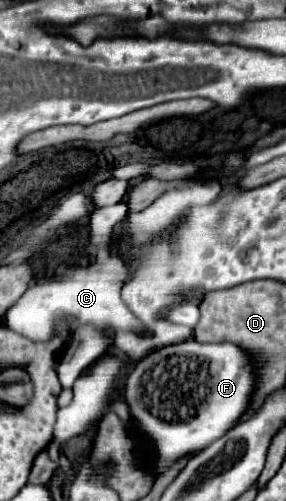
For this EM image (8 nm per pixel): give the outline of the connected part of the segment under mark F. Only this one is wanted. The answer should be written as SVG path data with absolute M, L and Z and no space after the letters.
M194 339L162 347L138 361L126 379L124 397L140 429L154 439L158 475L182 455L206 449L238 423L254 391L252 369L240 347L232 343L202 345Z

